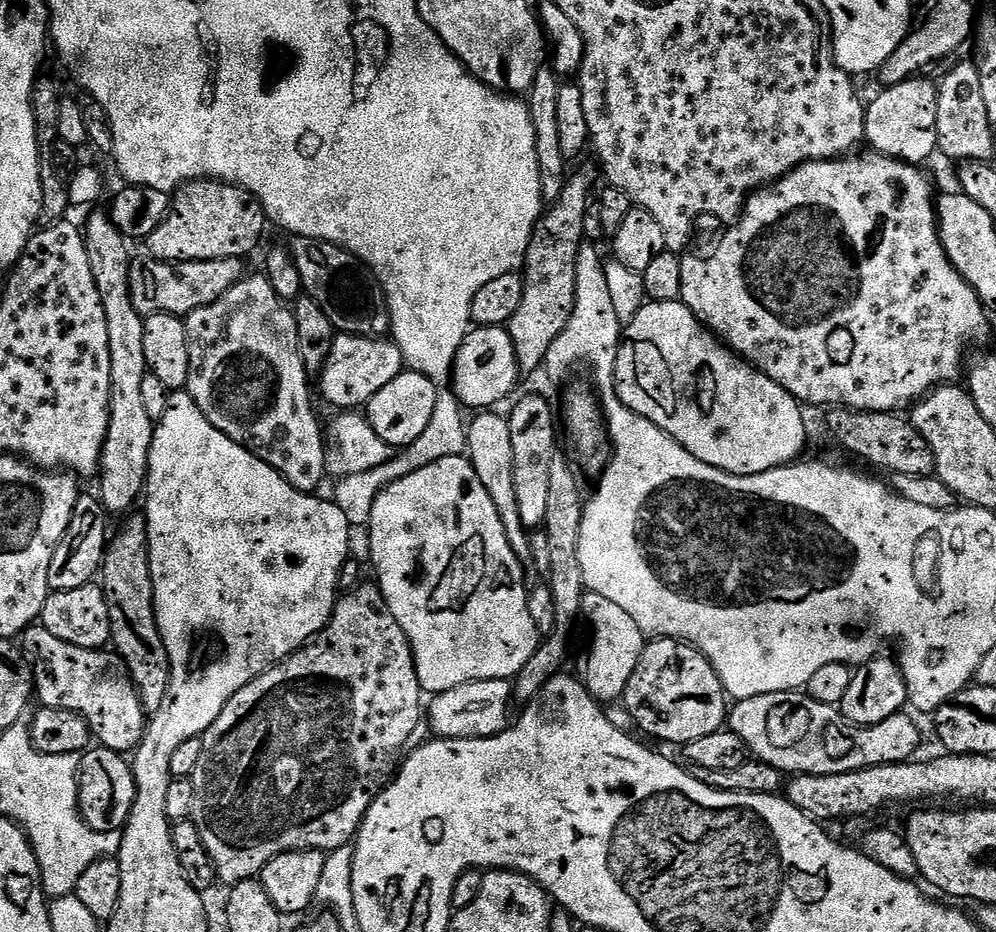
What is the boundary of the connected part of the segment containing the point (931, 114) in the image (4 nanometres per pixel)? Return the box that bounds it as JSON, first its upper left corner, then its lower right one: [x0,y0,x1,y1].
[864,78,938,165]

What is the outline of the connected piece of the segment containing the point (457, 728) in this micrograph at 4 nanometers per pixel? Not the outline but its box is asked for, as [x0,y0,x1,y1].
[426,680,514,740]

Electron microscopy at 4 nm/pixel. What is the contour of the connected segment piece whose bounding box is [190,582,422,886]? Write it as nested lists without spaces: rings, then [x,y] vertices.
[[[361,582],[357,588],[345,592],[336,601],[336,608],[332,617],[328,619],[325,628],[287,656],[278,664],[267,668],[261,676],[254,678],[214,718],[210,730],[206,730],[202,737],[200,751],[199,772],[191,777],[196,801],[192,807],[190,817],[196,825],[198,834],[202,838],[202,846],[206,846],[206,854],[210,854],[212,864],[216,867],[217,881],[224,886],[231,886],[259,877],[260,872],[271,860],[287,852],[332,852],[336,848],[347,848],[353,843],[354,837],[360,831],[360,824],[368,812],[369,806],[378,798],[383,788],[388,787],[393,776],[398,771],[398,765],[409,747],[408,739],[416,732],[420,720],[422,724],[422,704],[420,708],[422,689],[416,673],[416,660],[412,657],[412,647],[394,614],[390,614],[384,595],[380,593],[375,583]]]

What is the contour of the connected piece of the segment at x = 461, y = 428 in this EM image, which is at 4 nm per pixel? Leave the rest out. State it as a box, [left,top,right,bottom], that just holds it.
[334,386,467,529]

